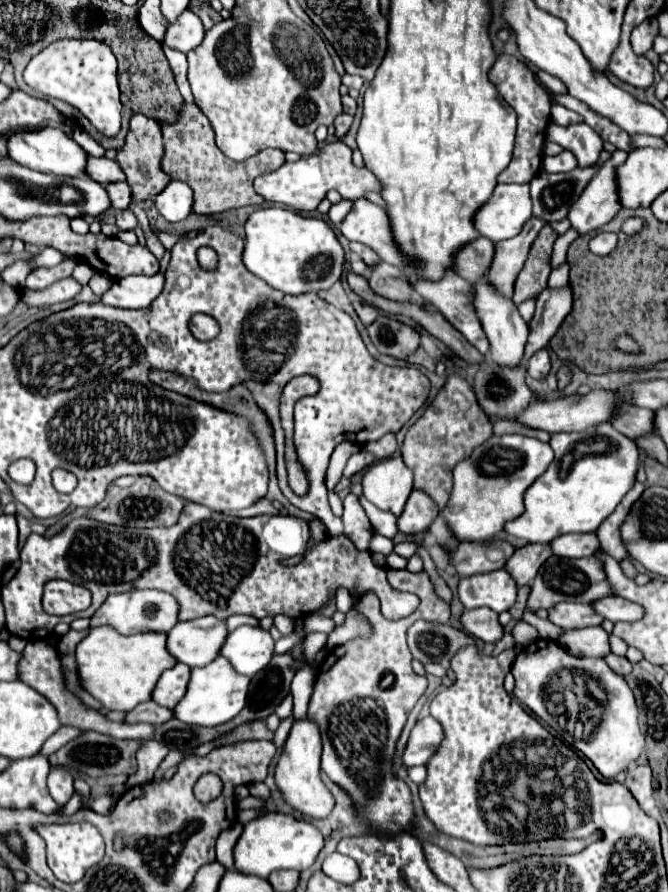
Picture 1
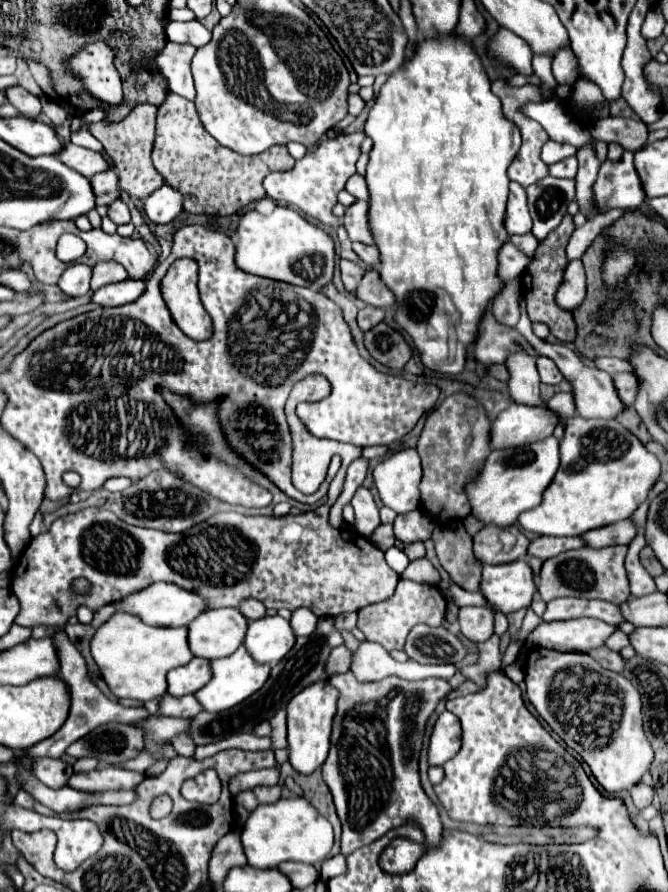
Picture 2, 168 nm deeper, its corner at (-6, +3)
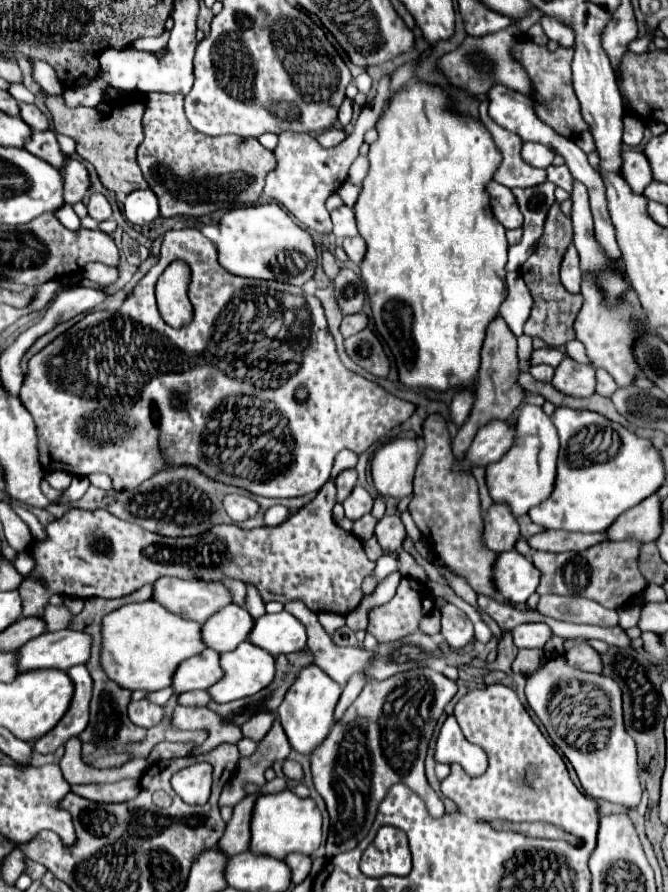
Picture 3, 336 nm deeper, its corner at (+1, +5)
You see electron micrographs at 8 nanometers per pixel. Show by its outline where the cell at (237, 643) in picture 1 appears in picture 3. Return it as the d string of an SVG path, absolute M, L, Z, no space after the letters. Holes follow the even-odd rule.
M289 612L263 614L257 618L249 640L273 656L301 652L307 646L305 626Z

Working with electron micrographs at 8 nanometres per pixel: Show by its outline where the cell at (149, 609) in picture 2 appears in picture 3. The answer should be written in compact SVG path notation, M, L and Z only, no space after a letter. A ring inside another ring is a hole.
M159 578L155 582L153 600L161 602L161 606L173 610L175 614L203 624L223 606L231 604L233 596L223 582Z

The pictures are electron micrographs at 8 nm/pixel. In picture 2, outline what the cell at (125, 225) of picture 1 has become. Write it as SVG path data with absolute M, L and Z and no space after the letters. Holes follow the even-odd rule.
M116 200L108 206L108 216L116 224L128 224L130 222L130 210L122 200Z

